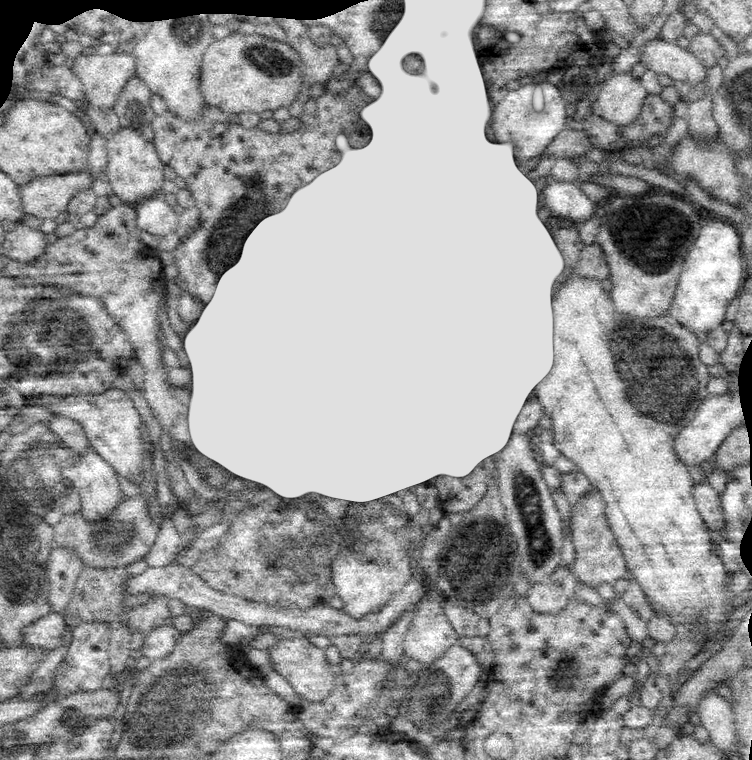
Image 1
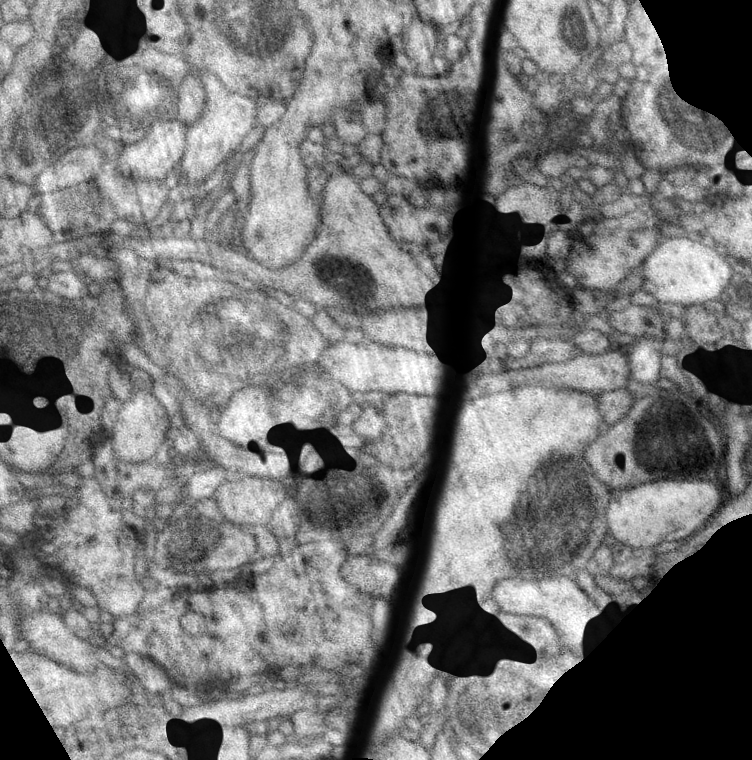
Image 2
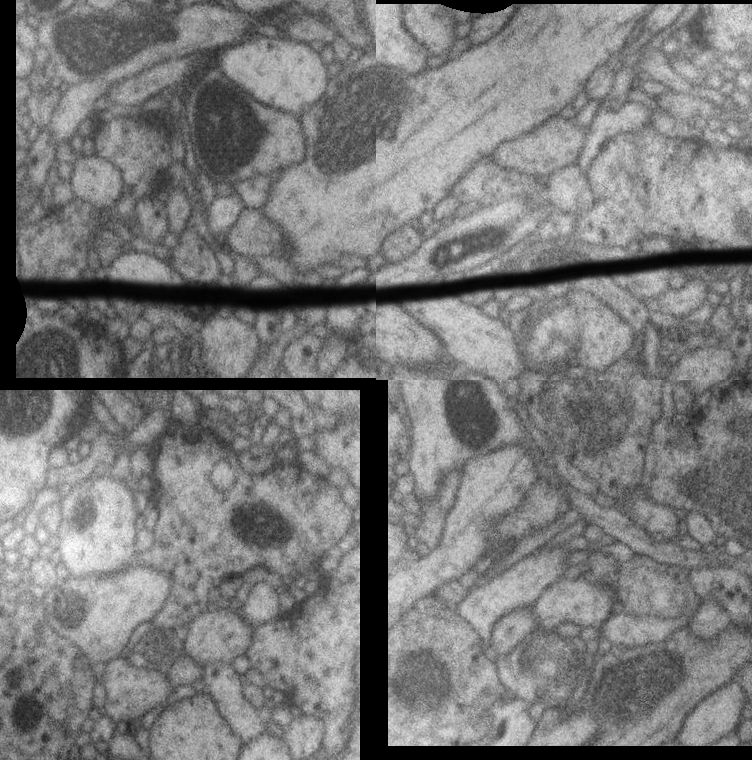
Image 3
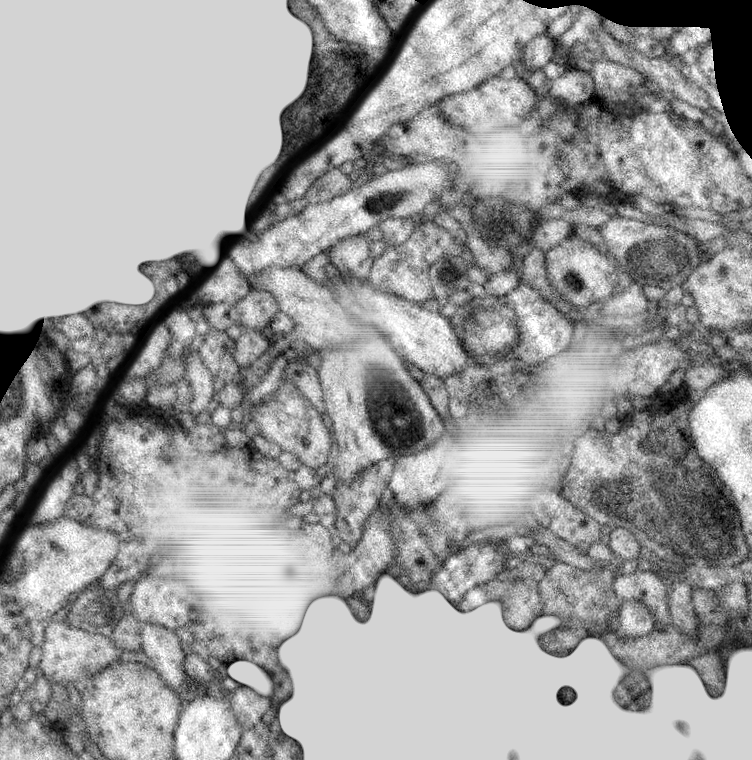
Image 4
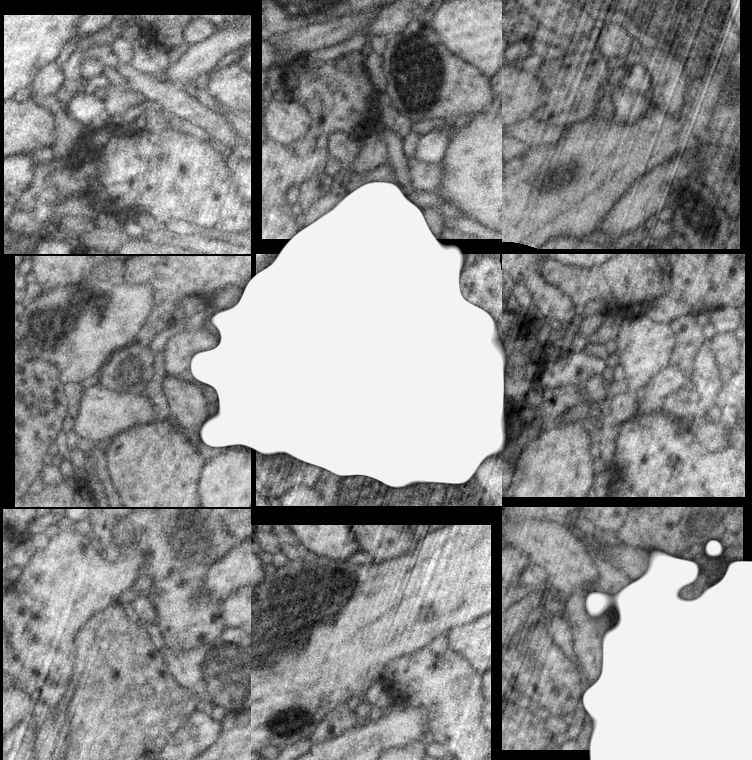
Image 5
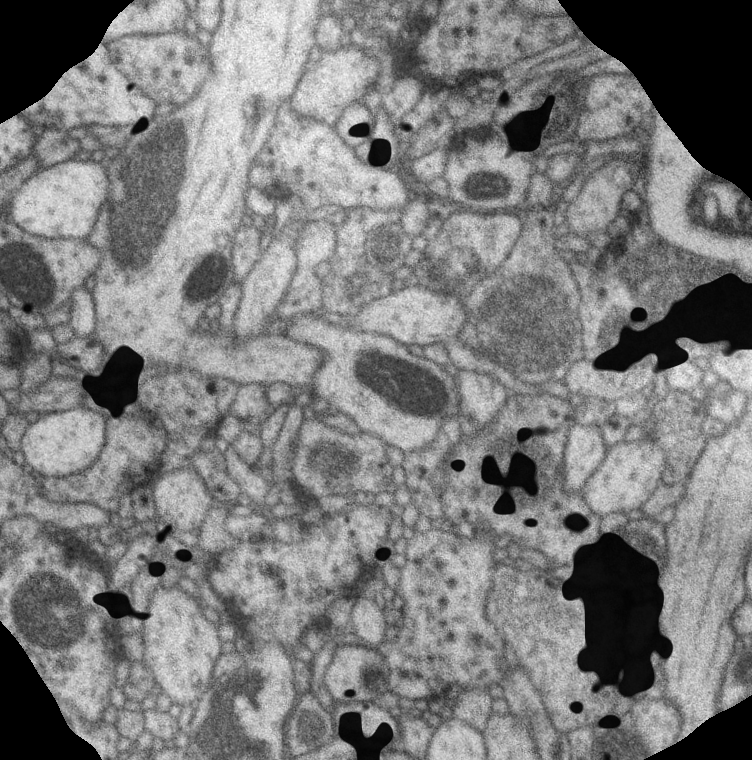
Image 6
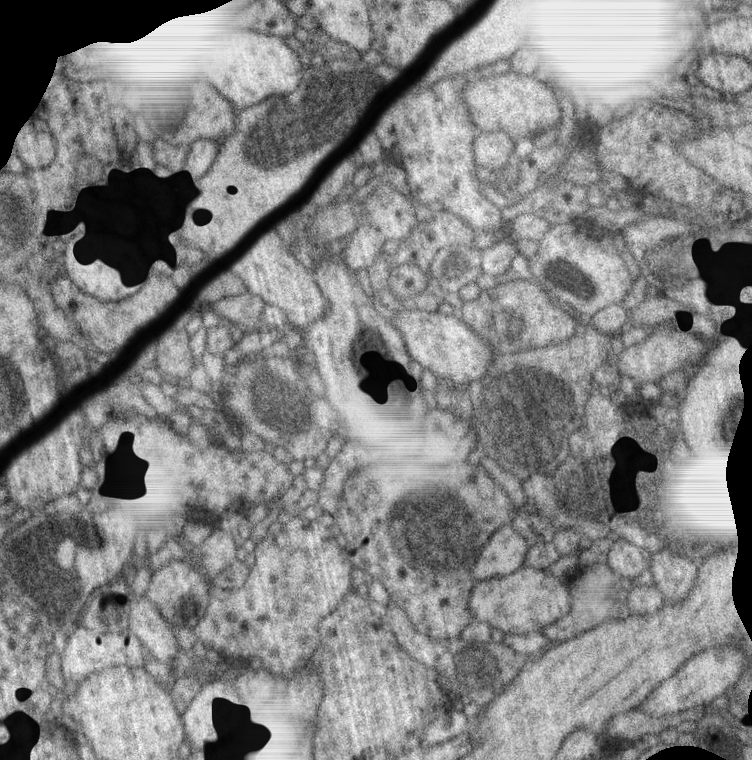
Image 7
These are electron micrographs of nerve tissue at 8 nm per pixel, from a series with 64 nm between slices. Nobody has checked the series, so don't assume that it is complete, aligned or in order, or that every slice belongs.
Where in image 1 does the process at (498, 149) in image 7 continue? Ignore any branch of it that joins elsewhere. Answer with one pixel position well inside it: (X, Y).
(549, 596)

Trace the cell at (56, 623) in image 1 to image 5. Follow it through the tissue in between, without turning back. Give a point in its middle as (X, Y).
(630, 105)

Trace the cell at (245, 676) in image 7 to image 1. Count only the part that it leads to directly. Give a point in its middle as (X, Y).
(21, 244)

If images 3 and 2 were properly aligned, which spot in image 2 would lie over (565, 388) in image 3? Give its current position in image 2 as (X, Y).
(262, 342)

